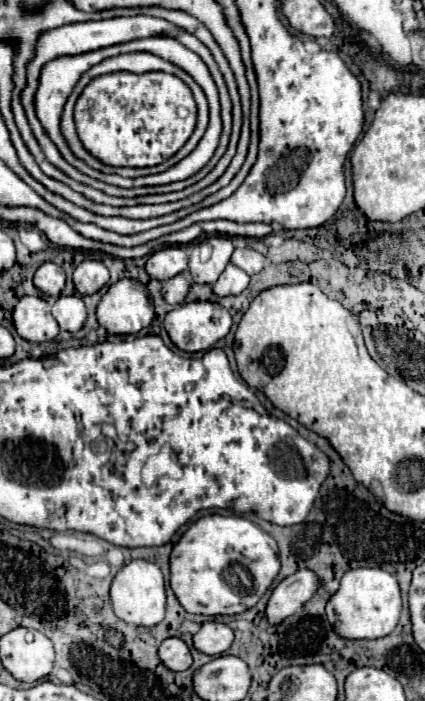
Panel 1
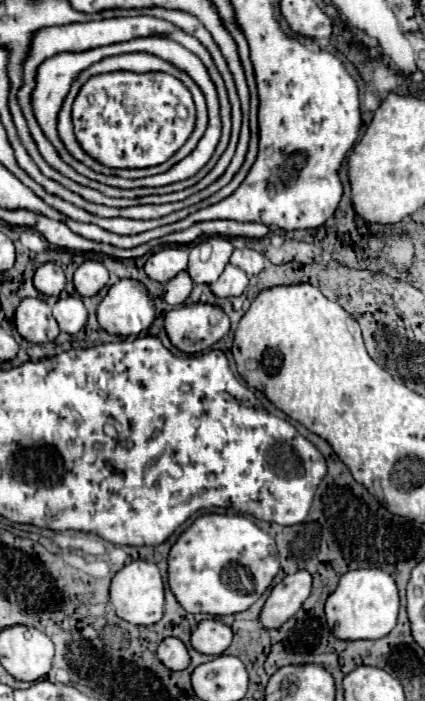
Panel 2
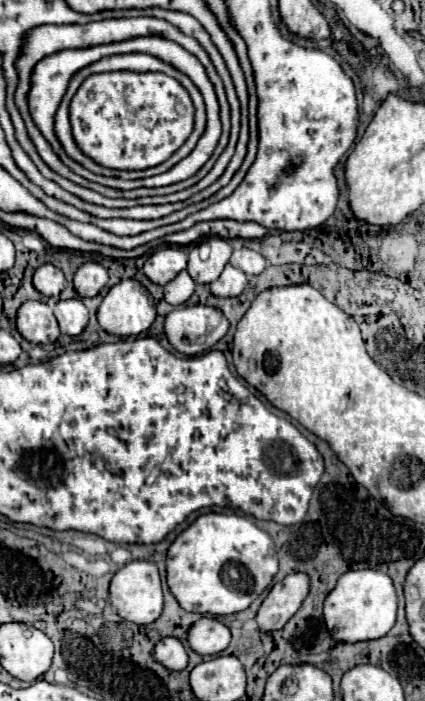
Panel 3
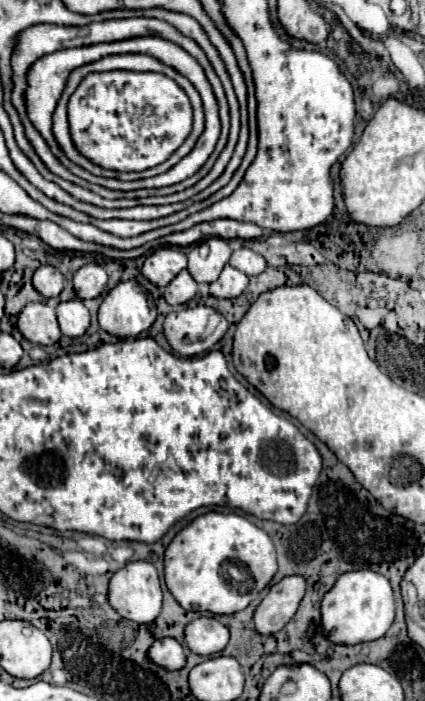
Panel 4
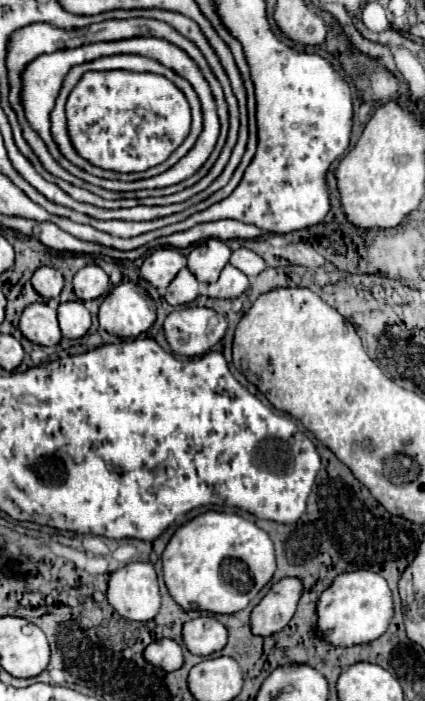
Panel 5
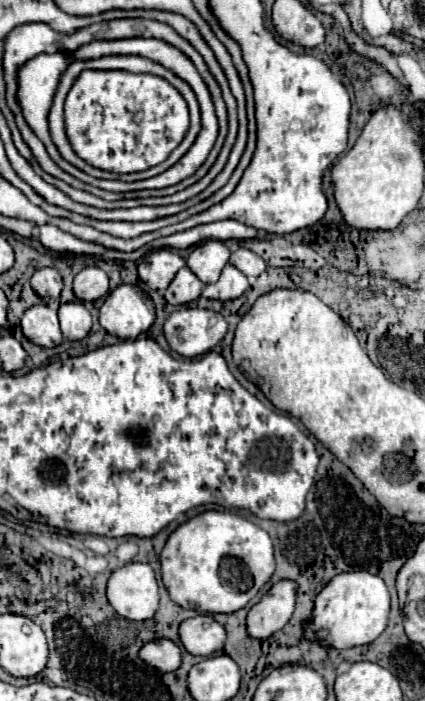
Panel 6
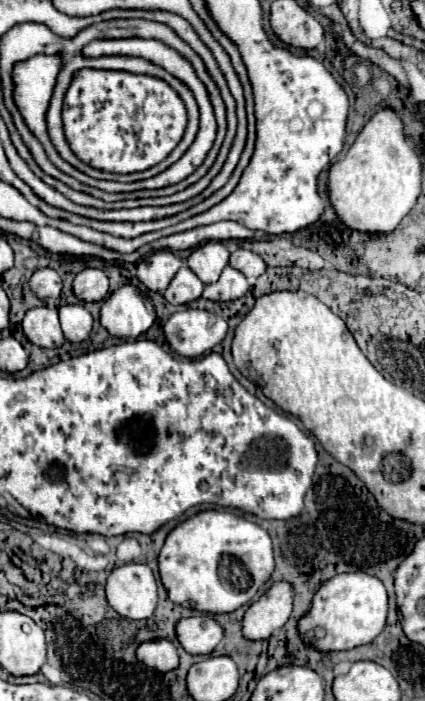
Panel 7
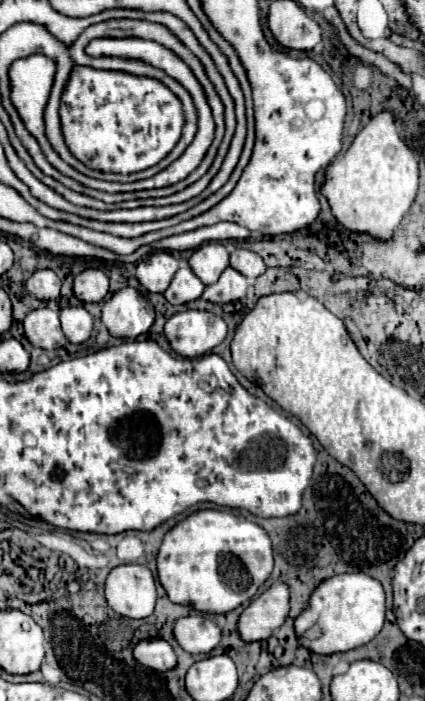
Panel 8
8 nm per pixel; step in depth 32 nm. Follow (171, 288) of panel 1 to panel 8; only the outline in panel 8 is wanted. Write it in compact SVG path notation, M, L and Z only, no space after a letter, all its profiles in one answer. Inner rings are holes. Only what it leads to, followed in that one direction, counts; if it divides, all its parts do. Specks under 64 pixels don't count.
M182 266L176 276L172 278L168 290L164 292L164 298L174 304L174 306L180 306L180 304L186 304L186 302L192 302L192 300L198 300L202 296L202 290L204 290L204 284L200 282L200 278L192 272L190 266Z

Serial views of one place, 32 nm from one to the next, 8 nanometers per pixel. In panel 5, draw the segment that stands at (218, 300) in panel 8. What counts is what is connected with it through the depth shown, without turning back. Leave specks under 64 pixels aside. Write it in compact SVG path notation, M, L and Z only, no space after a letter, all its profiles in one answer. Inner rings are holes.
M226 264L220 278L208 286L206 296L210 298L238 298L248 288L248 278L232 264Z

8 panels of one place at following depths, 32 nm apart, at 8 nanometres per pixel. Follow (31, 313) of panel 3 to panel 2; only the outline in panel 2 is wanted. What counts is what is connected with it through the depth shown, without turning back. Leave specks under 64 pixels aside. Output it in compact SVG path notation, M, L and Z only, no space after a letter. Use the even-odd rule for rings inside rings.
M26 298L16 310L16 330L20 336L32 344L54 342L60 334L58 322L52 316L48 302L38 298Z

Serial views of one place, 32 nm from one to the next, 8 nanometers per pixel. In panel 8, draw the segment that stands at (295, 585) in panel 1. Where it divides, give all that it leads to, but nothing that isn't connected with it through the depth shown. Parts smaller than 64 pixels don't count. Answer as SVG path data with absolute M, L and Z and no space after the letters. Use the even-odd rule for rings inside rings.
M272 584L264 594L250 602L238 618L238 634L244 642L268 640L288 616L290 596L286 584Z

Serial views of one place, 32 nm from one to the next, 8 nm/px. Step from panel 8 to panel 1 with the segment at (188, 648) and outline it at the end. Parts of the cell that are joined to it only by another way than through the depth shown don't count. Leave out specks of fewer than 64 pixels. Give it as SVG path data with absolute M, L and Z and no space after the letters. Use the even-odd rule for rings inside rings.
M206 620L206 622L202 622L200 630L192 636L192 640L194 640L194 648L198 652L210 654L210 656L220 656L232 646L234 632L232 632L232 628L228 628L222 622Z

